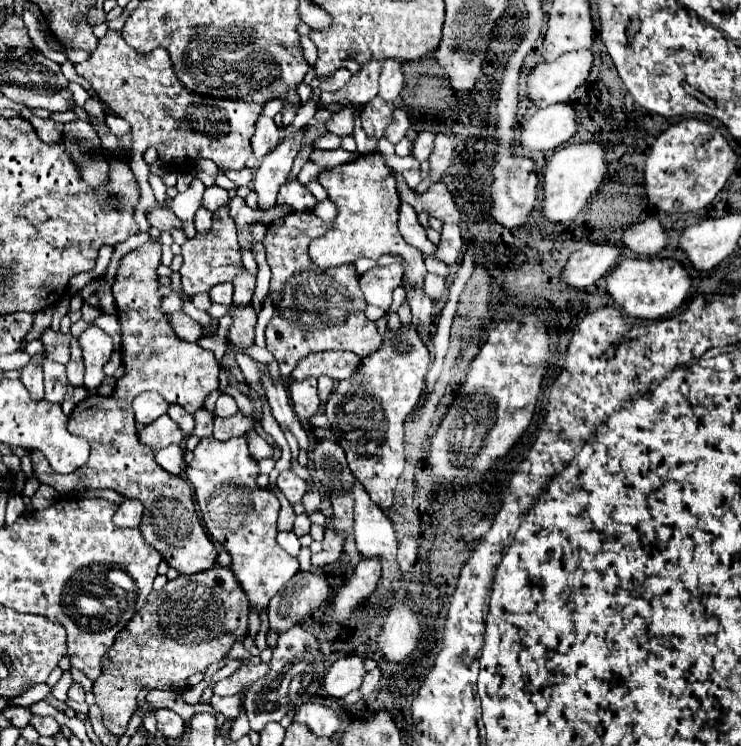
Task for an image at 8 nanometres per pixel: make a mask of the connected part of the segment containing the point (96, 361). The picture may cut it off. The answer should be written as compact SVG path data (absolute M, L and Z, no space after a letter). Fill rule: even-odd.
M90 324L78 338L82 352L84 352L84 364L86 364L86 372L84 372L84 386L88 390L98 388L106 374L104 374L104 364L110 360L114 348L112 348L112 338L98 326Z

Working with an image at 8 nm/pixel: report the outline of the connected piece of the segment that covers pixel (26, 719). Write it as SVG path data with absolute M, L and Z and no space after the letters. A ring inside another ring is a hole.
M8 706L2 714L12 722L12 726L18 726L18 728L28 726L30 724L30 718L34 716L32 710L26 708L26 706Z

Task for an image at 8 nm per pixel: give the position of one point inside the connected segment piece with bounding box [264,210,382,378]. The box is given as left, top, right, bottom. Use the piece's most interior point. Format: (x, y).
(316, 310)

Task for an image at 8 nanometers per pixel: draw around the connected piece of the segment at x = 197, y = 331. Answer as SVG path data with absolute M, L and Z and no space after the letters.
M174 312L174 330L178 330L178 336L186 338L188 342L198 342L204 336L202 326L184 312Z

